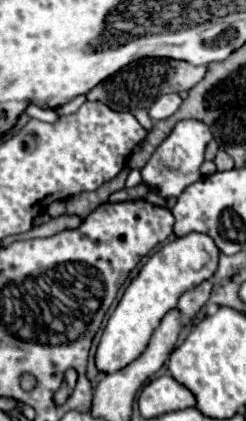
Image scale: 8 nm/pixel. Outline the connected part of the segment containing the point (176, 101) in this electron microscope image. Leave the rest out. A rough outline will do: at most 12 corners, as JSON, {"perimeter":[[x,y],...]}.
{"perimeter":[[178,93],[162,95],[150,109],[152,119],[170,117],[182,103]]}

